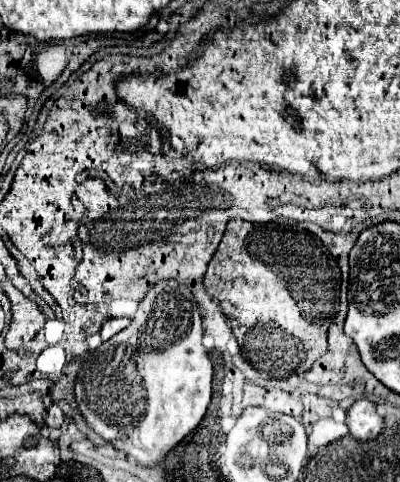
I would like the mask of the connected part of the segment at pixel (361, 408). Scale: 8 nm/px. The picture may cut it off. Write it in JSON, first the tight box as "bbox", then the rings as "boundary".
{"bbox":[346,399,382,441],"boundary":[[[360,399],[354,401],[352,407],[348,409],[348,417],[346,417],[346,425],[350,429],[350,435],[358,441],[368,441],[378,437],[378,433],[382,431],[382,417],[376,411],[376,405],[368,399]]]}

